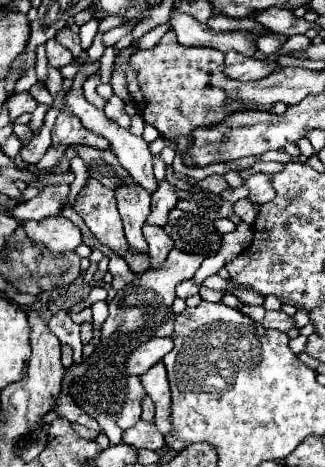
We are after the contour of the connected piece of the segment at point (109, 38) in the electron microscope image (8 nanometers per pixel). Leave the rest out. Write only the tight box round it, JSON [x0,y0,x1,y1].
[103,24,134,47]

